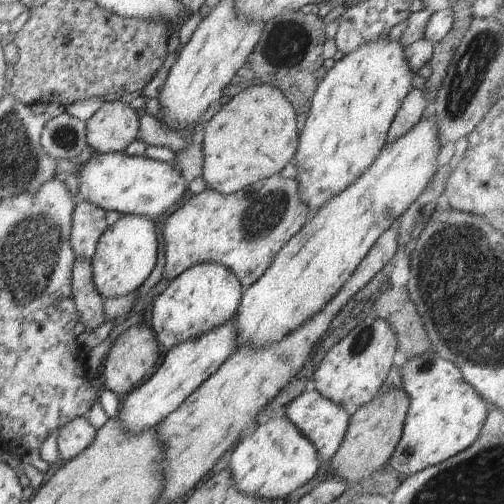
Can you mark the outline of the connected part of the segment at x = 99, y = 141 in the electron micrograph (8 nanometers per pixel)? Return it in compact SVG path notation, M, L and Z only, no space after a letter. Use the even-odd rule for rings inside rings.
M120 102L105 103L87 124L87 142L92 148L100 153L123 152L132 142L141 136L141 113L132 110L129 104Z

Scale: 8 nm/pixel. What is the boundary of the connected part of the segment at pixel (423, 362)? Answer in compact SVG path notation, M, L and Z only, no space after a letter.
M434 350L412 359L406 359L402 365L400 368L402 389L408 394L411 404L403 425L403 436L387 468L397 475L404 473L410 476L441 464L472 446L480 436L480 430L486 422L488 410L492 408L492 405L464 381L460 370L452 362L441 358Z

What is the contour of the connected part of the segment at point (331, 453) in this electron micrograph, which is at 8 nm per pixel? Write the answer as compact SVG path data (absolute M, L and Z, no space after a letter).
M316 390L304 391L300 394L286 408L284 415L293 423L293 426L296 426L297 430L300 430L305 438L308 438L308 441L316 448L317 454L322 456L324 461L331 460L336 455L346 435L350 418L344 408L332 403Z

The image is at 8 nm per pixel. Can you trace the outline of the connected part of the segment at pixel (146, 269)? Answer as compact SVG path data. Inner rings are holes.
M141 215L122 216L98 240L94 257L90 261L94 285L105 300L138 291L156 266L157 259L156 220Z

